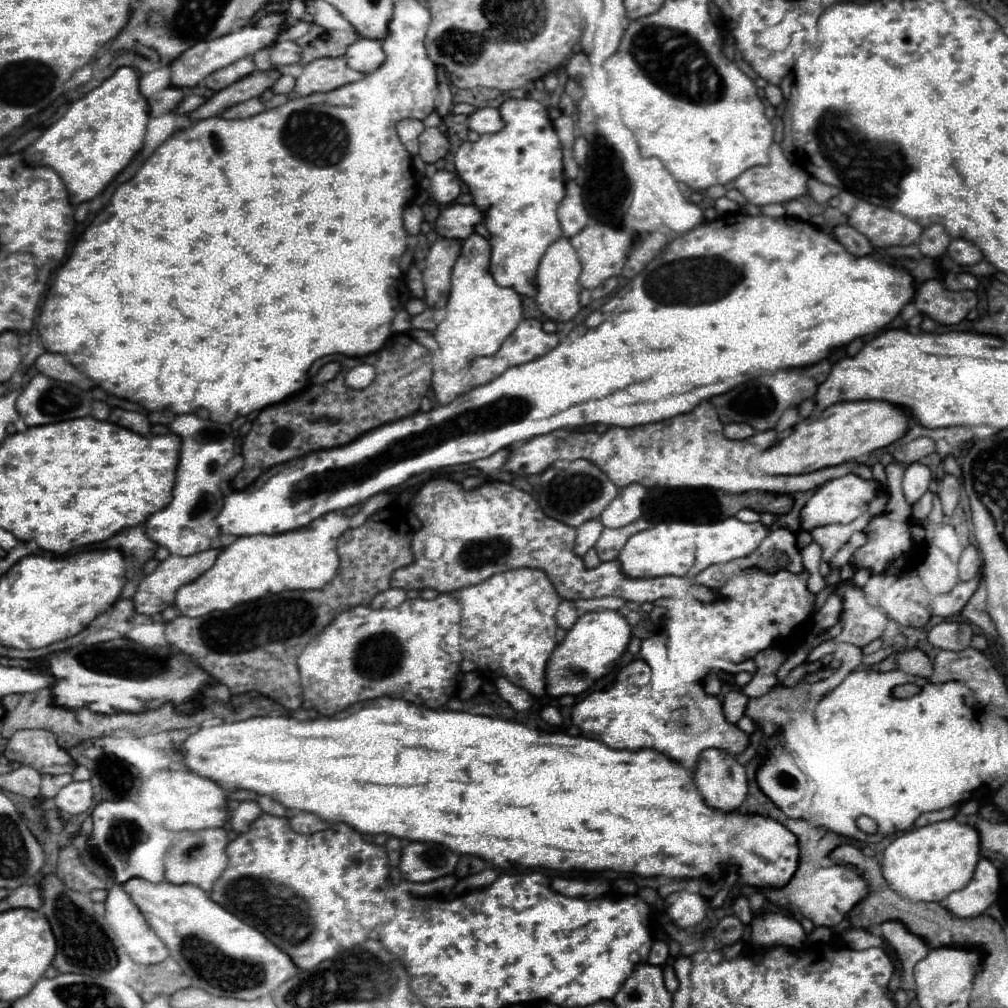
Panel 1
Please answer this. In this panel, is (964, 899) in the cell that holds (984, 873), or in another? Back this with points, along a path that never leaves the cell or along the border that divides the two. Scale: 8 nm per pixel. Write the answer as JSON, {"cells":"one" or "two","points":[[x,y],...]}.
{"cells":"one","points":[[977,884],[966,896]]}

